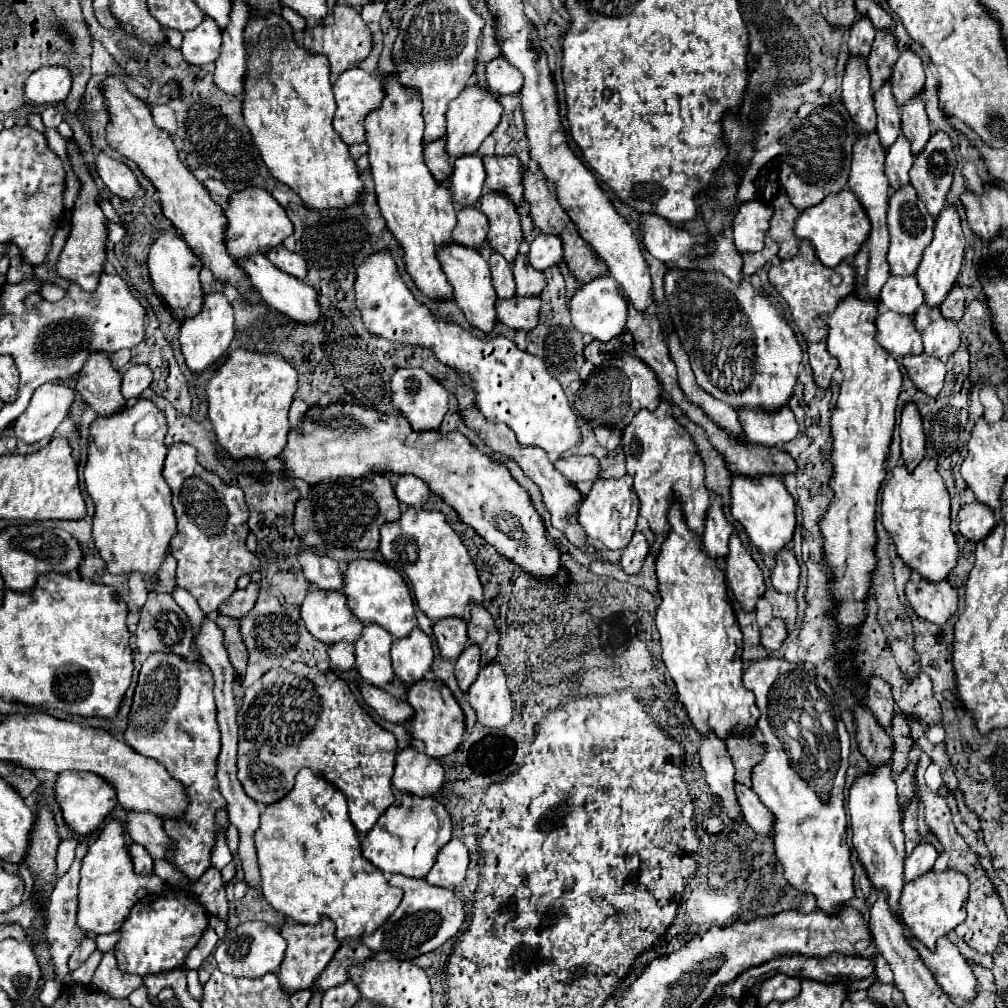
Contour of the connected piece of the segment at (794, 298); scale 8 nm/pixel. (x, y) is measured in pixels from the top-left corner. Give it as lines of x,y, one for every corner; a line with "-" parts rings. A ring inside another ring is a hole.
801,240
797,256
781,260
777,266
771,266
769,280
775,286
775,290
789,304
793,322
797,324
797,328
803,332
803,336
807,340
809,364
813,368
813,376
815,376
817,386
829,388
831,376
837,370
839,362
837,362
837,358
833,358
827,352
827,344
825,344
827,342
827,324
825,324
825,318
835,310
837,302
843,296
847,296
849,290
853,290
853,282
855,282
855,270
853,270
853,266
849,266
847,262
841,262
835,268
825,268
817,260
813,246
807,240

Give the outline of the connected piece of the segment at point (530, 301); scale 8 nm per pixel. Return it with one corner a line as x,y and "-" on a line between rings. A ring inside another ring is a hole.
513,296
513,298
497,298
495,300
495,310
497,310
497,318
513,328
513,330
533,330
537,326
537,312
539,312
541,300
537,296
529,296
529,298
521,298
521,296

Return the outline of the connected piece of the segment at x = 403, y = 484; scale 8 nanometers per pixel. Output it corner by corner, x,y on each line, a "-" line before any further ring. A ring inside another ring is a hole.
401,476
395,486
395,492
397,492
399,502
403,502
411,508
423,508
423,504
427,502
427,498
431,494
427,484
417,476

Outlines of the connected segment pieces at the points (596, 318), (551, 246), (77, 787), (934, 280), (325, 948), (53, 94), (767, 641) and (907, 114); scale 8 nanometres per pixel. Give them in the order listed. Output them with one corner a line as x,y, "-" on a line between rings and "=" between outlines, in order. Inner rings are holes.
603,274
593,278
591,282
583,284
569,300
569,310
571,310
571,322
581,334
589,334
593,340
599,342
609,342
611,338
619,336
625,330
625,320
627,320
627,304
625,296
619,288
619,284
611,278
611,274
=
539,234
531,242
529,262
533,268
547,270
549,266
555,266
561,260
563,260
563,246
561,246
561,240
557,240
557,236
=
61,772
55,784
57,802
63,810
63,818
69,824
69,828
77,834
91,834
97,830
97,826
105,820
105,816
115,808
117,796
113,786
105,782
105,778
97,774
81,774
81,772
=
947,204
945,210
939,214
939,218
935,222
933,242
925,248
925,254
921,256
921,266
917,268
917,274
915,274
917,280
919,280
919,286
925,292
925,302
931,308
937,308
945,300
947,292
953,288
955,278
961,270
963,250
965,250
965,236
963,236
963,230
961,230
961,218
959,218
957,206
=
321,918
321,922
313,926
287,922
281,926
281,936
287,940
287,950
285,950
281,970
279,970
279,980
287,992
311,988
315,978
321,974
321,970
333,958
335,950
341,946
341,942
335,938
335,926
329,918
=
47,66
35,70
25,82
25,104
43,106
57,104
67,98
71,90
71,74
63,66
=
773,618
765,628
761,628
761,644
769,652
777,650
785,638
787,638
787,626
781,618
=
919,94
901,108
901,132
911,140
913,154
925,148
931,136
931,124
925,112
925,100

